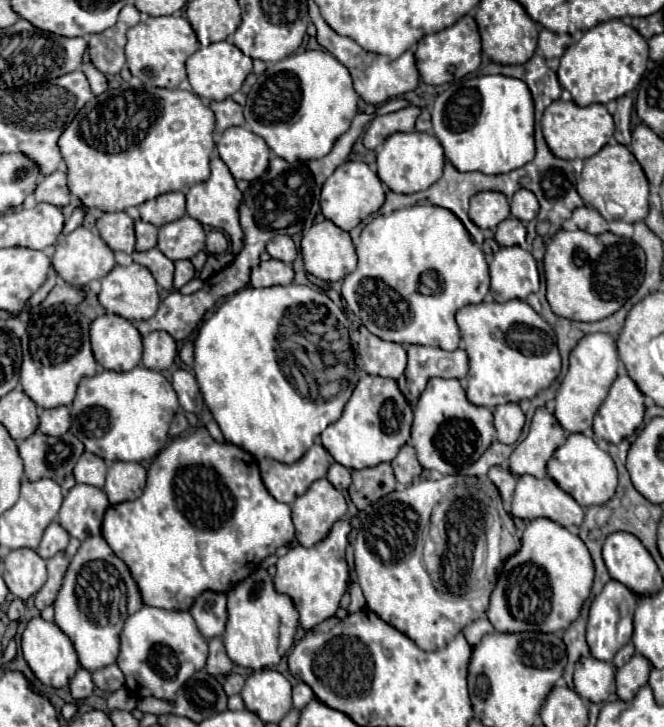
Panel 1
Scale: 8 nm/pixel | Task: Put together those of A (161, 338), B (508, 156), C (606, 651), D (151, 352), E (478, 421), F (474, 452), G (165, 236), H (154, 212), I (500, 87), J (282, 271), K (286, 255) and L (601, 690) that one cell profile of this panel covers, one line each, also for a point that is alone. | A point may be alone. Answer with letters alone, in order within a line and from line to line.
A D
B I
C
E F
G
H
J
K
L

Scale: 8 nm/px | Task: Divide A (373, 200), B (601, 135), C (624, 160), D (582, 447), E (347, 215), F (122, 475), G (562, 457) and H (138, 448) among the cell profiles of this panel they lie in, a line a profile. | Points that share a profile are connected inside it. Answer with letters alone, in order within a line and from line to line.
A E
B
C
D G
F
H

